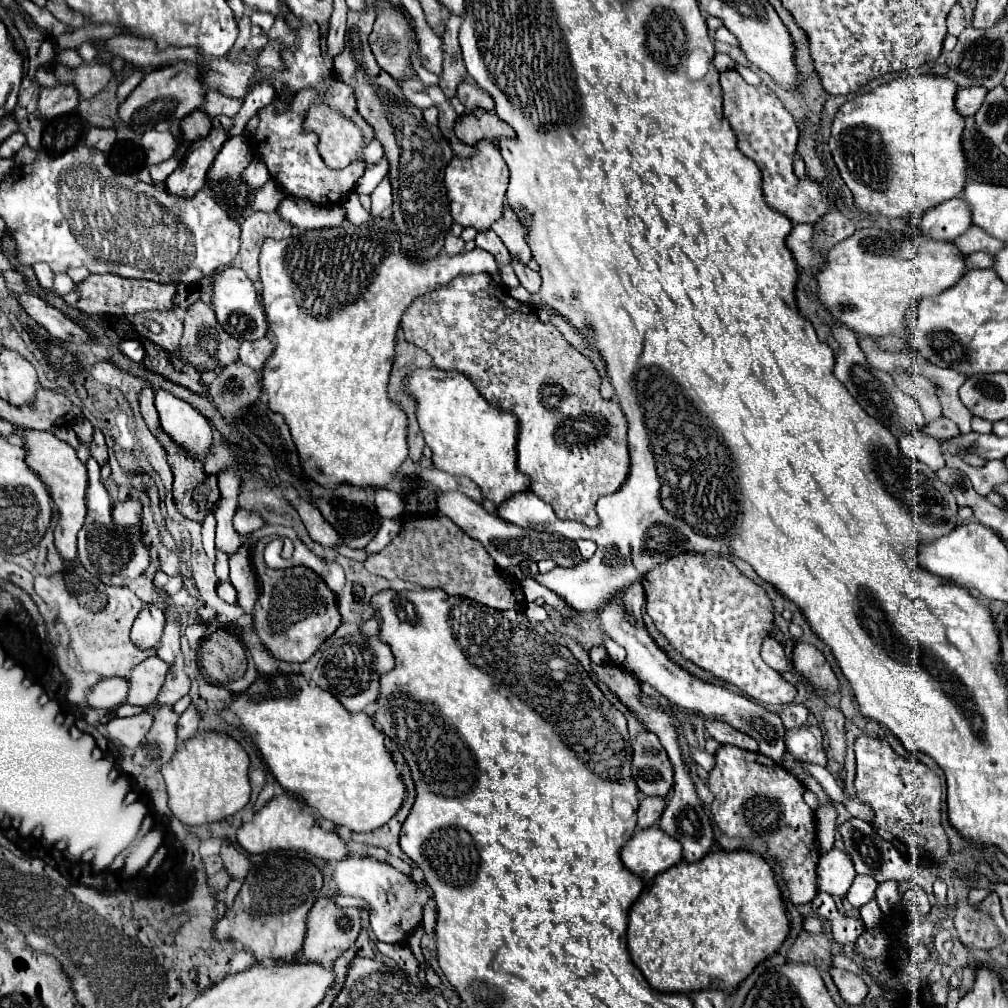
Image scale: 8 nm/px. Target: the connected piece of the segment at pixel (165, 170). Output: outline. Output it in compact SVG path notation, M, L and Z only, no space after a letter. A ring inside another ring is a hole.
M172 156L170 160L162 162L162 164L156 164L156 166L150 166L150 178L152 178L152 184L154 186L164 186L166 178L174 172L174 168L178 166L180 158L178 156Z

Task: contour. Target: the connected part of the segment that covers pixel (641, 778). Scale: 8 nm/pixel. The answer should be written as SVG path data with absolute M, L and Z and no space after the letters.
M644 732L634 742L632 778L644 796L666 796L674 782L670 758L658 736Z

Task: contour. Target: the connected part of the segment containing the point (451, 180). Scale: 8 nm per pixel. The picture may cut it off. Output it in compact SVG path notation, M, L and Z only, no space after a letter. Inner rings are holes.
M476 142L474 154L460 158L454 156L450 164L446 166L446 190L450 198L450 214L454 222L458 222L462 228L476 228L478 232L490 230L492 222L502 218L502 206L504 206L504 194L508 186L508 168L506 162L502 160L500 152L492 142Z

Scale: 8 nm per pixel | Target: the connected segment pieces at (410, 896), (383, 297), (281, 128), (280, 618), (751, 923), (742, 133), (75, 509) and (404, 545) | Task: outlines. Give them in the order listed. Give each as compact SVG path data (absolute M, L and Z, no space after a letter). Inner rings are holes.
M348 856L340 860L334 868L334 882L338 894L344 896L356 896L366 900L368 914L370 914L370 926L380 942L396 944L402 942L406 936L412 934L412 930L422 920L422 906L428 902L430 892L420 890L416 882L402 872L394 870L388 864L382 864L372 858L356 858Z
M372 218L368 226L362 228L354 228L350 222L346 222L340 228L328 228L328 230L310 230L310 232L302 232L296 234L292 238L286 240L266 240L262 246L262 254L260 254L260 278L262 278L262 302L264 302L264 314L266 314L266 322L276 338L276 346L272 356L266 360L266 364L262 366L262 378L260 378L260 388L262 392L266 392L270 396L270 410L282 414L286 418L286 426L290 430L292 442L296 444L298 450L298 458L302 460L302 482L306 480L314 480L314 484L322 486L322 488L330 488L336 490L338 486L358 486L364 490L384 490L390 488L390 482L400 474L402 462L408 456L408 446L406 446L406 416L404 412L394 406L388 398L386 398L386 386L388 386L388 376L390 376L390 368L392 368L392 360L394 360L394 340L396 340L396 330L398 324L402 320L402 314L408 310L408 306L414 302L414 298L426 294L426 290L438 290L438 286L446 286L450 284L456 276L460 274L480 274L486 272L492 282L496 286L502 286L502 278L498 272L498 262L496 258L480 248L474 248L470 252L464 252L460 256L436 256L430 262L416 262L412 260L406 252L402 254L400 244L396 240L396 226L390 218L382 218L376 220Z
M302 90L282 112L276 112L272 104L262 108L258 112L258 128L248 134L248 140L252 146L252 154L266 164L270 176L278 182L280 188L286 190L286 196L308 200L320 206L338 206L348 194L354 192L360 176L364 174L364 164L354 162L344 170L330 170L322 162L316 148L318 136L302 130L304 114L312 102L314 90Z
M262 544L252 548L252 564L258 576L258 602L254 608L254 628L270 654L284 662L310 660L320 644L340 626L340 612L334 594L308 568L296 566L290 570L272 570L262 558Z
M710 852L698 862L692 862L692 864L680 862L678 866L658 874L642 890L642 894L634 902L630 916L628 916L628 952L630 952L630 958L642 970L644 978L650 982L650 986L664 992L664 994L676 994L676 992L690 994L694 990L714 990L714 988L716 990L730 990L730 988L736 988L756 968L756 964L760 964L762 960L766 960L768 956L772 956L780 948L786 934L788 934L788 918L786 918L786 910L782 906L782 896L780 896L780 890L776 886L772 868L760 856L756 856L752 852Z
M736 70L722 72L720 86L724 96L724 118L738 136L740 152L754 160L762 170L762 186L768 206L776 212L782 212L792 224L816 224L834 206L834 202L828 200L822 186L808 178L798 182L794 176L794 146L798 138L798 126L792 114L768 86L750 86L742 76L738 76Z
M22 428L22 434L12 436L12 442L22 442L26 446L26 466L34 468L34 472L46 482L46 488L50 490L50 496L58 508L58 526L54 530L54 544L58 546L58 552L66 562L76 558L76 534L84 524L86 516L86 486L88 486L88 474L86 466L78 460L76 450L68 446L66 442L58 440L50 432L40 432L40 430L30 430Z
M406 514L400 518L402 522L402 534L398 534L398 538L394 538L394 542L390 542L390 546L386 546L382 552L372 554L364 560L364 568L376 576L394 580L408 580L414 584L420 584L422 588L442 588L446 594L458 594L458 596L466 596L470 600L476 600L484 606L496 608L496 610L522 610L524 608L524 592L518 580L510 578L502 568L498 568L490 554L484 550L484 546L466 536L464 532L460 532L460 528L446 516L442 514L430 514L426 518L422 518L422 514Z

